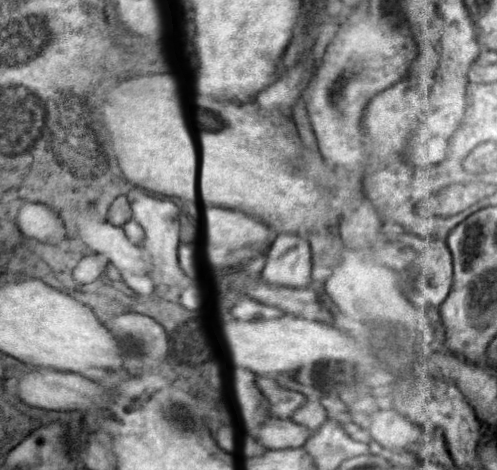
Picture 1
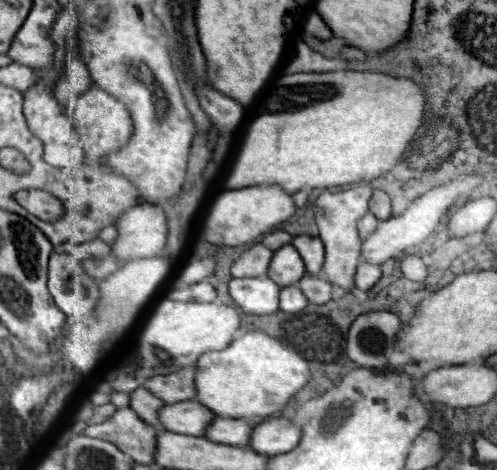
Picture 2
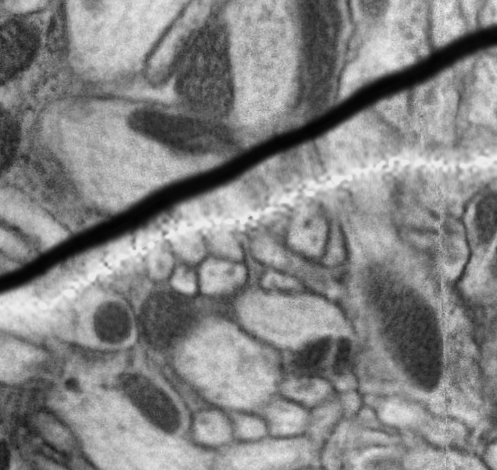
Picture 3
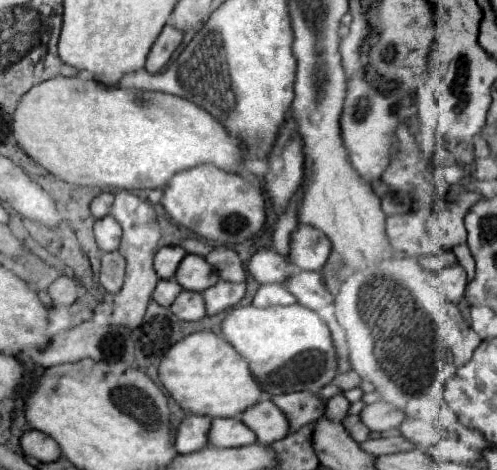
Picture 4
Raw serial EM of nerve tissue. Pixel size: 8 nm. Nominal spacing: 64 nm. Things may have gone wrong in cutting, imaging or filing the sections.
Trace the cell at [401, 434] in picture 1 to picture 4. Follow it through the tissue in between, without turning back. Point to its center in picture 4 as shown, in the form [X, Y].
[379, 416]

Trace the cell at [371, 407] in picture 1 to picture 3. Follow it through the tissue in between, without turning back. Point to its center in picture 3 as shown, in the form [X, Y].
[371, 386]

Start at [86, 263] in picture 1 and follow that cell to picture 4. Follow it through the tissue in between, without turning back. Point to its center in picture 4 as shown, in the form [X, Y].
[64, 292]

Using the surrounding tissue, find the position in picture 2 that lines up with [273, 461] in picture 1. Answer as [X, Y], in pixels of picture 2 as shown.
[185, 447]

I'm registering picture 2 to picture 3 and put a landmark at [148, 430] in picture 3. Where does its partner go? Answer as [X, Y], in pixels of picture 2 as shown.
[346, 438]

